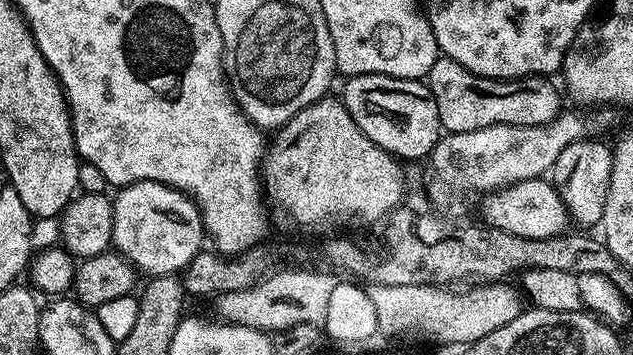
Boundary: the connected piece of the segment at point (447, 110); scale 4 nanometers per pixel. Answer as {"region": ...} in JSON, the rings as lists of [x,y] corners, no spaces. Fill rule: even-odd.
{"region":[[[441,57],[425,76],[425,82],[437,101],[439,126],[447,133],[485,129],[489,125],[541,126],[561,114],[560,88],[555,88],[550,78],[541,75],[527,75],[524,79],[490,79],[457,65],[457,61]]]}

